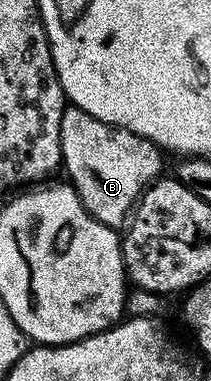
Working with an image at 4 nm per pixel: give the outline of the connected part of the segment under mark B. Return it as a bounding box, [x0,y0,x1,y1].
[59,104,163,226]

